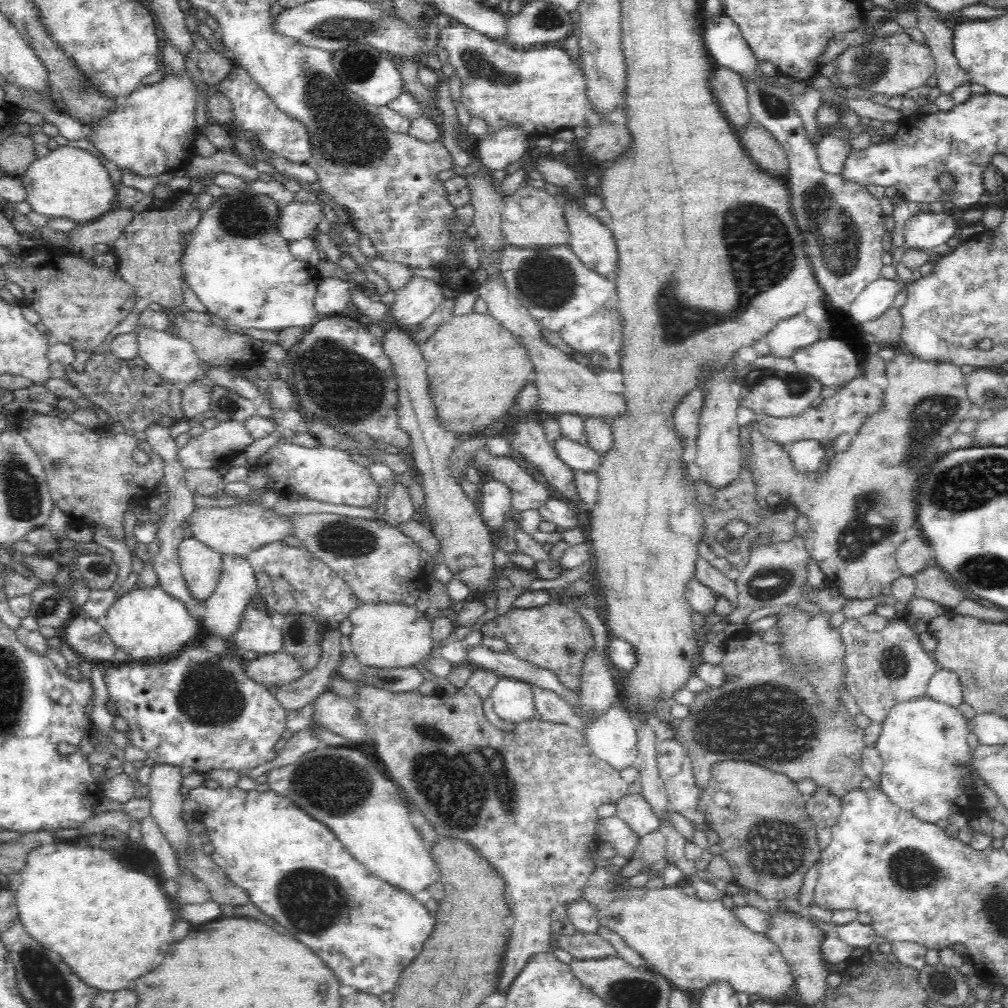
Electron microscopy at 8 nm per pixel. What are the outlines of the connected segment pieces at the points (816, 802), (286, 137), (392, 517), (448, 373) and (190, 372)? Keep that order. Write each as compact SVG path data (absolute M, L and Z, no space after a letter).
M816 786L814 794L806 799L806 814L815 827L832 828L841 816L841 799L834 796L826 786Z
M235 66L229 75L214 87L214 90L230 99L233 120L230 127L239 132L253 132L254 141L270 155L277 154L290 162L308 163L312 156L312 141L309 131L302 122L278 110L272 99L262 90L246 69Z
M396 483L391 493L386 497L386 512L381 517L383 522L394 527L394 529L401 530L399 524L404 524L404 522L408 522L416 517L408 489L408 486Z
M473 311L461 316L452 315L433 336L422 346L424 361L427 363L429 394L433 397L437 416L442 427L461 438L470 438L490 424L506 417L510 408L515 408L516 398L525 384L534 381L535 371L528 350L488 312L484 315Z
M136 326L139 358L165 382L190 384L202 375L201 363L188 340L167 330L145 330Z

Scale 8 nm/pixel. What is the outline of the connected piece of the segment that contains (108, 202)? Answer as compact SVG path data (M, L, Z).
M72 143L60 145L50 154L34 160L19 179L26 191L26 202L34 212L49 218L68 218L77 225L96 221L110 211L117 194L100 159L84 149L73 147Z

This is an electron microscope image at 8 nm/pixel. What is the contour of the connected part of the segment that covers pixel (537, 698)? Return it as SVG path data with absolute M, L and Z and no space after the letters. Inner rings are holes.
M533 686L532 692L538 718L554 724L576 723L575 709L558 694L538 686Z

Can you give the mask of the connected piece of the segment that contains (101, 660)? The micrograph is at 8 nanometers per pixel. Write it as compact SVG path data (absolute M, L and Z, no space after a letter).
M80 611L66 625L63 640L77 656L100 665L112 662L117 649L102 625Z

